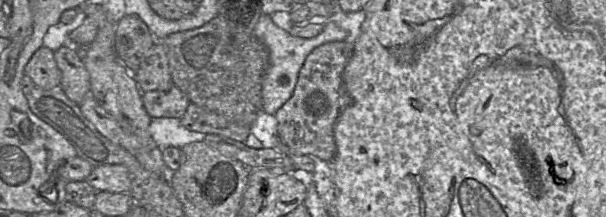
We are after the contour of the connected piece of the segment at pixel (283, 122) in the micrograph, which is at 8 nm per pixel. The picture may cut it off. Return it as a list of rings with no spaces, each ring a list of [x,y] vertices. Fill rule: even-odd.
[[[332,41],[316,47],[306,57],[291,97],[275,113],[278,137],[293,152],[324,161],[332,161],[336,156],[335,124],[352,101],[344,85],[343,72],[353,49],[351,41]]]

